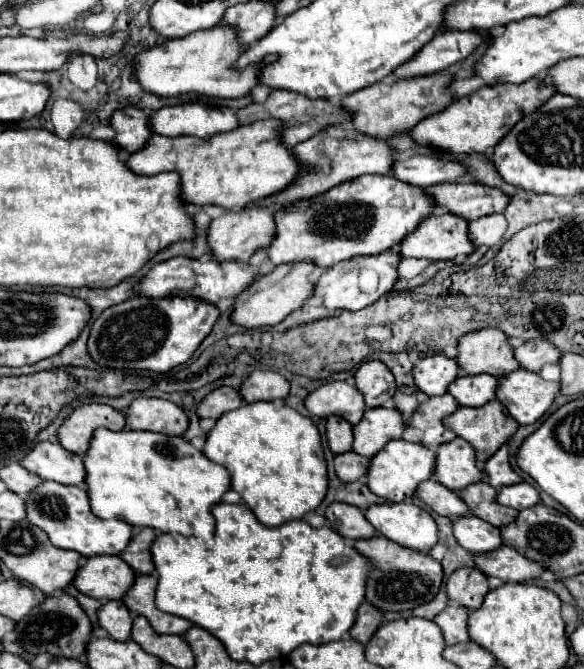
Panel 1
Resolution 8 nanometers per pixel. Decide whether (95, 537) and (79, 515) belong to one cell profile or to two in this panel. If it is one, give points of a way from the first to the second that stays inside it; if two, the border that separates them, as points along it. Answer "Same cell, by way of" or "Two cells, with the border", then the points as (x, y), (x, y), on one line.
Same cell, by way of (89, 526)

